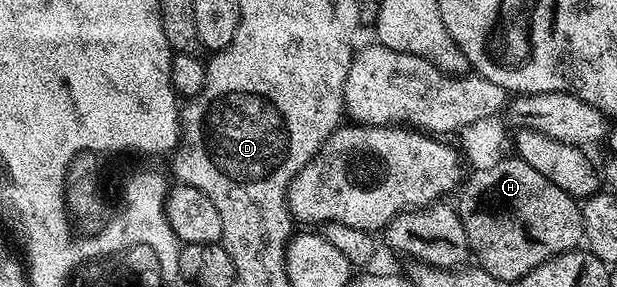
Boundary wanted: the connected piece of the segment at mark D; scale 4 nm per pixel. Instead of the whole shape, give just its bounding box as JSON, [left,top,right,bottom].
[198,90,296,186]

